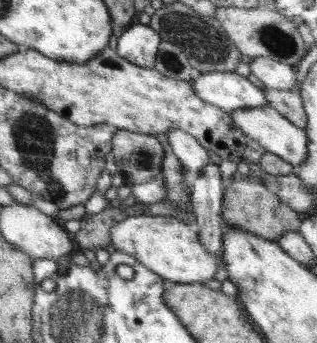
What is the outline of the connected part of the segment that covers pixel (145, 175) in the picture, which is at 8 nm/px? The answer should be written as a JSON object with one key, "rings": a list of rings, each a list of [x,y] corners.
{"rings":[[[119,129],[113,134],[111,152],[116,159],[118,172],[122,173],[124,180],[130,180],[133,185],[148,182],[148,180],[158,176],[161,173],[162,162],[166,150],[159,141],[160,137],[146,135],[138,132],[131,132]]]}

